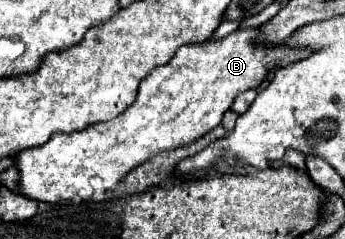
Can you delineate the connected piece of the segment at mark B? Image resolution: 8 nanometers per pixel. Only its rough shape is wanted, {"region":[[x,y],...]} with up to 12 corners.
{"region":[[256,30],[182,46],[118,118],[16,156],[20,192],[90,200],[216,128],[268,68]]}

